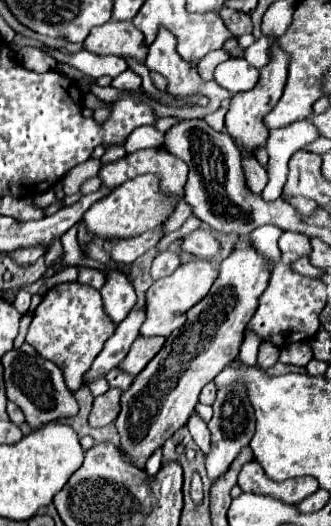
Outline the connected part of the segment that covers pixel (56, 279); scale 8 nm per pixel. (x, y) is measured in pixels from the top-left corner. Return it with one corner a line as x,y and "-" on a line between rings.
69,266
69,268
59,270
55,276
47,278
45,284
47,284
47,288
53,288
57,284
65,284
65,282
73,282
73,280
77,280
77,268
75,266

